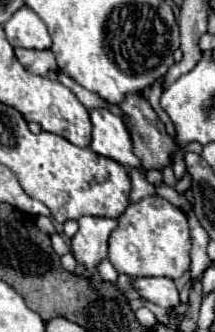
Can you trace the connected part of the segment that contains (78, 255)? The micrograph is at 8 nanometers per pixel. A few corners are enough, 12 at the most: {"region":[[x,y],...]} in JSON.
{"region":[[79,219],[71,253],[79,271],[91,277],[107,257],[107,241],[117,219]]}

